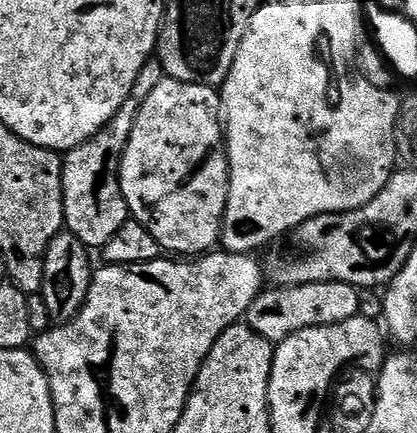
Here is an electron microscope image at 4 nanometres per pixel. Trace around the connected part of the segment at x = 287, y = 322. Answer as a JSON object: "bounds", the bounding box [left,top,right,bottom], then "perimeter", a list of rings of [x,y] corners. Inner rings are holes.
{"bounds":[245,280,361,346],"perimeter":[[[322,280],[312,284],[288,283],[286,287],[268,287],[260,292],[245,313],[247,325],[257,334],[261,334],[261,338],[268,340],[272,346],[297,334],[297,330],[309,330],[317,326],[345,322],[349,318],[360,315],[361,292],[353,284],[346,284],[340,280]]]}

